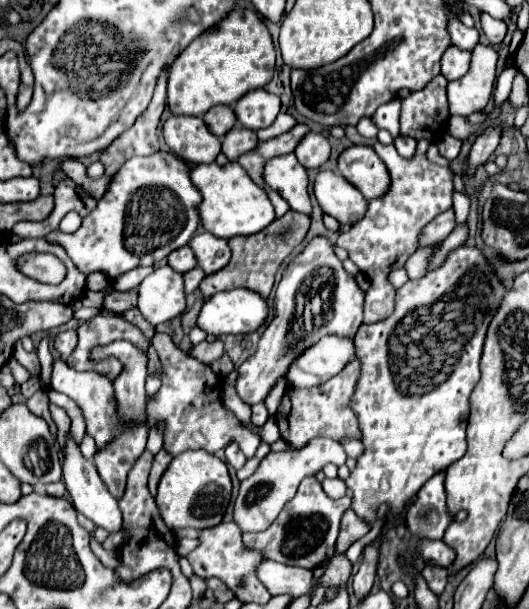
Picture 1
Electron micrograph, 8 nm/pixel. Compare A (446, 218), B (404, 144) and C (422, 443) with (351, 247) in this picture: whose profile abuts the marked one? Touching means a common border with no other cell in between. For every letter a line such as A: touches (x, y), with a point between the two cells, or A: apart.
A: touches (427, 223)
B: touches (404, 157)
C: touches (384, 317)

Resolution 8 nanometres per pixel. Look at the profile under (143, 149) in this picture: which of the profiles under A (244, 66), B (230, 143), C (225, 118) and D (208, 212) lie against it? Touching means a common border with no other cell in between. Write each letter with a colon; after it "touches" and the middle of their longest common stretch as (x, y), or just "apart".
A: touches (166, 86)
B: apart
C: apart
D: apart

